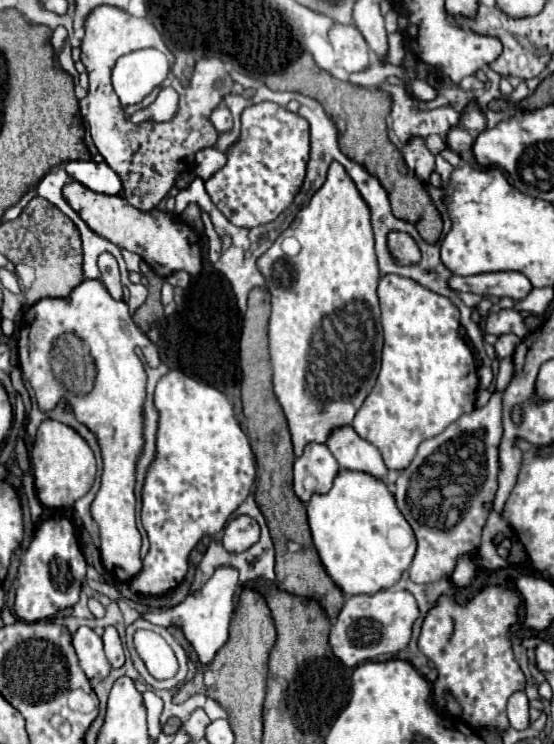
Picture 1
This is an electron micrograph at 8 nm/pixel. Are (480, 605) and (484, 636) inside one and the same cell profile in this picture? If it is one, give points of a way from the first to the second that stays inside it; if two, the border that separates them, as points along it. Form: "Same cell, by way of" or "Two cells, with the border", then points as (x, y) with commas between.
Same cell, by way of (469, 618), (482, 635)

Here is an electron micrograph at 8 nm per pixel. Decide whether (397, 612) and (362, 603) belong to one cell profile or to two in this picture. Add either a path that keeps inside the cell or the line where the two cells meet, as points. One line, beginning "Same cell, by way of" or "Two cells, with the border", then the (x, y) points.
Same cell, by way of (370, 610)

